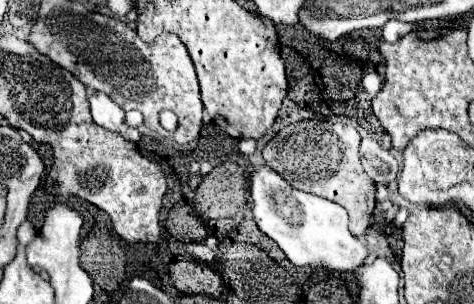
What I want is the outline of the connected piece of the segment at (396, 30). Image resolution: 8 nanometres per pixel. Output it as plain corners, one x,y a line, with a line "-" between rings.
389,20
383,26
383,38
387,42
395,42
395,40
399,40
401,36
405,36
411,30
413,30
413,24
405,24
405,22
399,22
399,20

